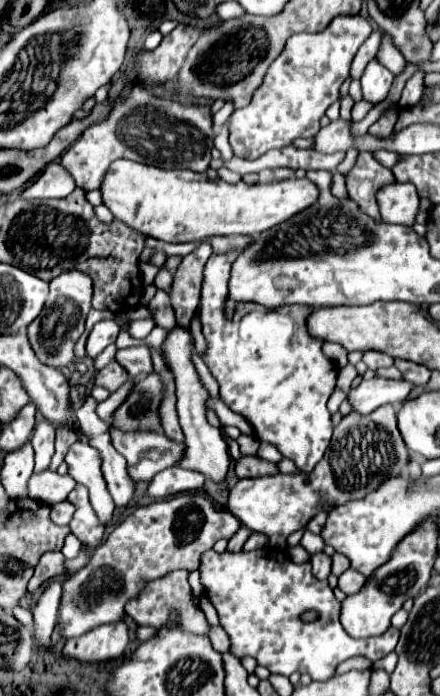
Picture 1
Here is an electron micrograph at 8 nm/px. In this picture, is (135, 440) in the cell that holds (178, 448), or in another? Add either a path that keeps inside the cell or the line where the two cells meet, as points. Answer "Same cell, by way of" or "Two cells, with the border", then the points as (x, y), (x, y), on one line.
Same cell, by way of (156, 442)

